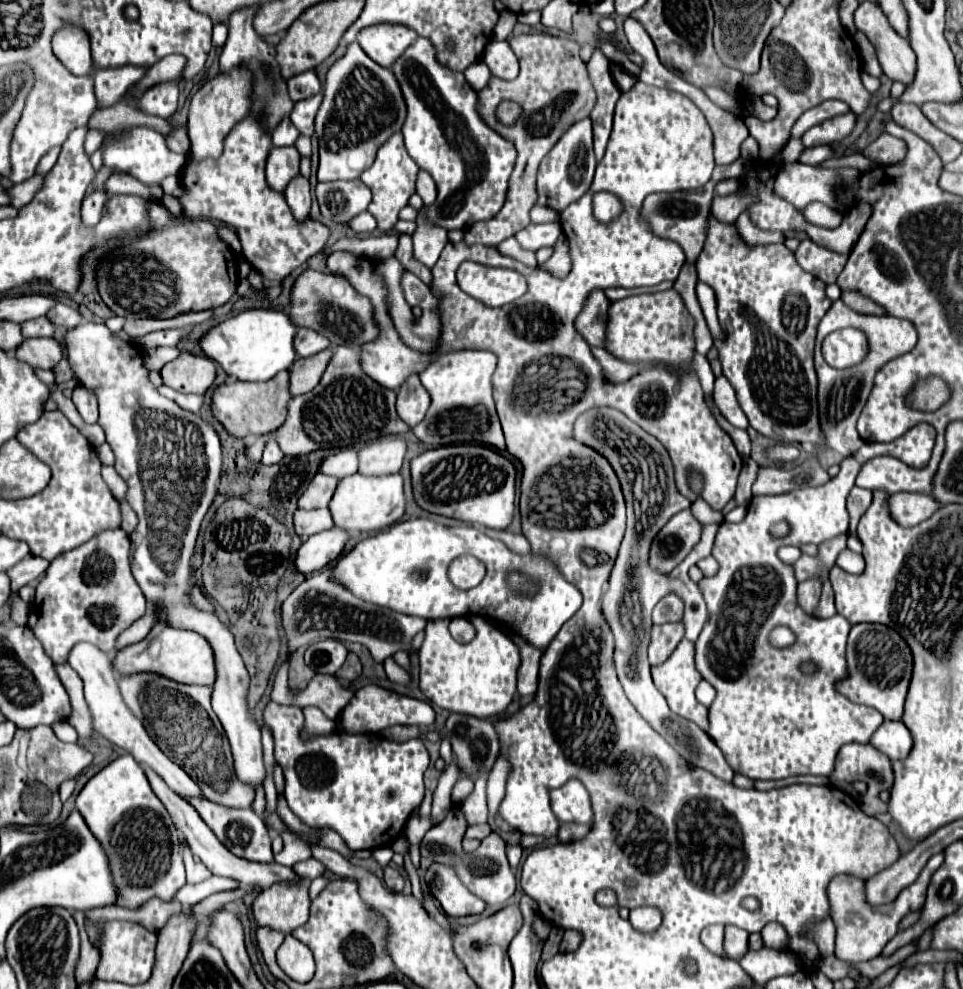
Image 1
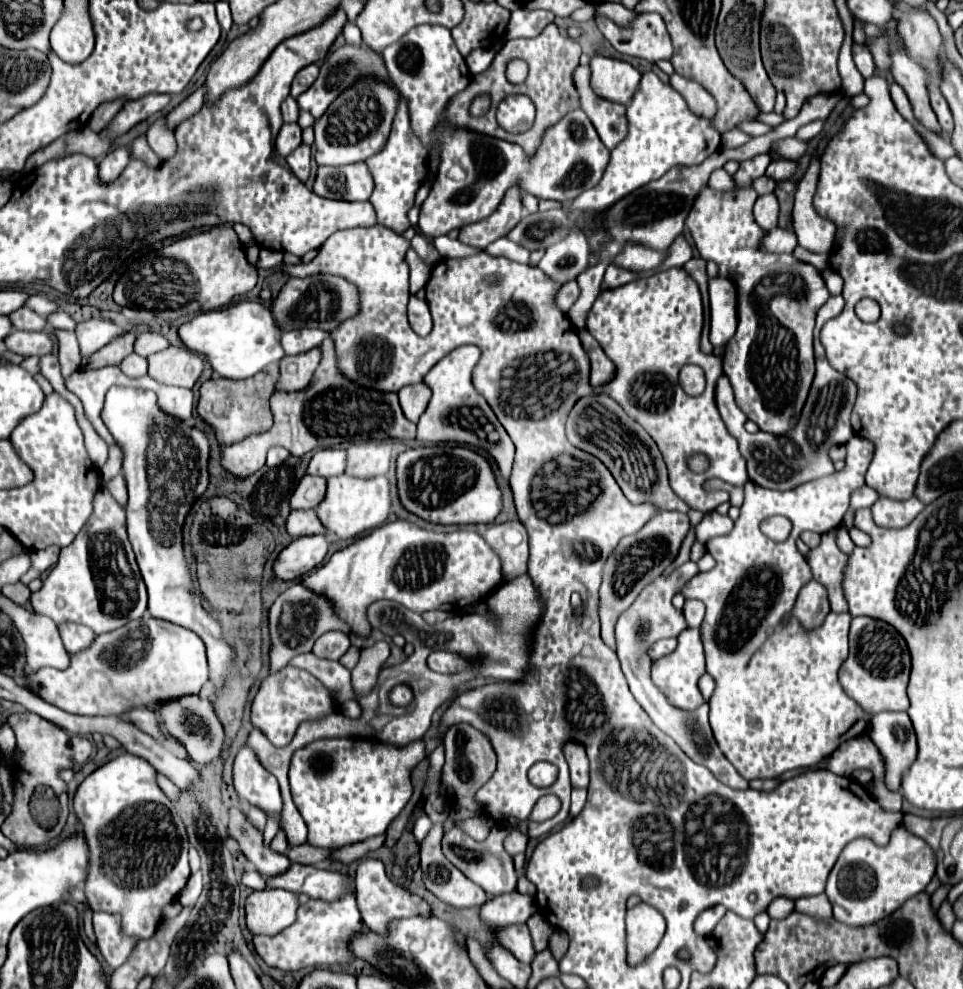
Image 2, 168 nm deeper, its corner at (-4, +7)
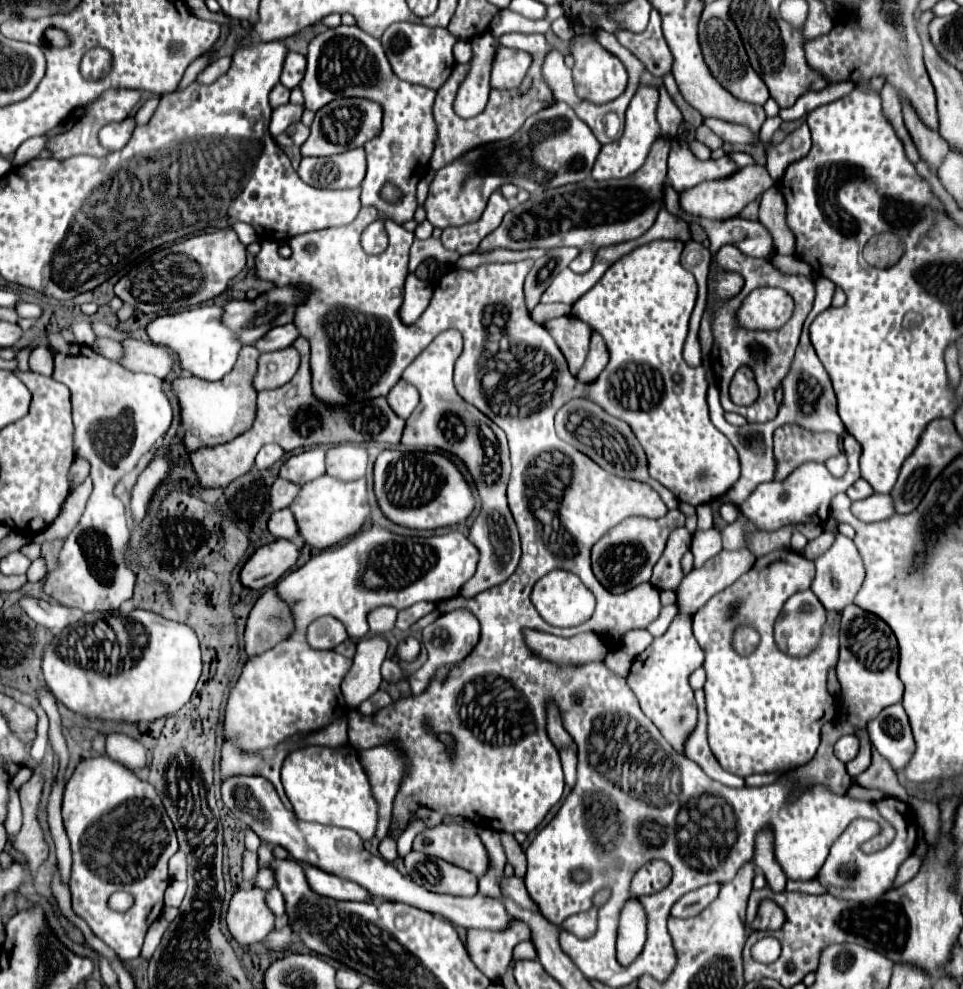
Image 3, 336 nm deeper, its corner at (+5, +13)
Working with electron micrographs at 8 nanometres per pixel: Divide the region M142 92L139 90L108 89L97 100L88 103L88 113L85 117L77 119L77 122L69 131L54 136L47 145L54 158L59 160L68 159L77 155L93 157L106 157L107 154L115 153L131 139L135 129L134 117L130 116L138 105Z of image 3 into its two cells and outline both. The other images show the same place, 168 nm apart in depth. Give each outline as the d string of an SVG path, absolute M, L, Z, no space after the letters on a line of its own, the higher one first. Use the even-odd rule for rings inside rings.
M108 89L104 91L97 100L88 103L88 113L85 117L77 119L77 122L69 131L65 131L49 140L48 151L51 151L52 156L59 160L77 155L106 157L108 152L98 140L99 130L109 123L121 122L127 119L138 105L142 94L139 90L127 89Z
M132 116L121 122L109 123L99 130L98 140L108 154L115 153L127 145L135 126Z

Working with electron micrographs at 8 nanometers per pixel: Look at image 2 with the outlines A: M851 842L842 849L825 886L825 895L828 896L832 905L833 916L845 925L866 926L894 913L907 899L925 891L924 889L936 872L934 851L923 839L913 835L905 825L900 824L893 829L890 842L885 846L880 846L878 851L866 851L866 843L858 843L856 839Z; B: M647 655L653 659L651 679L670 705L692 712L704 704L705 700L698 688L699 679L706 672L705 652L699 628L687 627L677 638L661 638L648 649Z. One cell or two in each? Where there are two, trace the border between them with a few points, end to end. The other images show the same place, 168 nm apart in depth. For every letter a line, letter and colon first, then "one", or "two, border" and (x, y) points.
A: one
B: two, border (677, 638), (676, 645), (672, 650), (653, 660)

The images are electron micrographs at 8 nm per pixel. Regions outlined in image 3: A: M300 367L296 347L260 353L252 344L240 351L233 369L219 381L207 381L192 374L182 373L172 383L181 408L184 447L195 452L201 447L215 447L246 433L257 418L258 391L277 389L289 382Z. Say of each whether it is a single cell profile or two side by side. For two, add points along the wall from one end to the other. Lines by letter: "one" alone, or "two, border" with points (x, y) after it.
A: two, border (262, 354), (258, 357), (256, 372), (252, 379), (252, 386), (257, 392)

